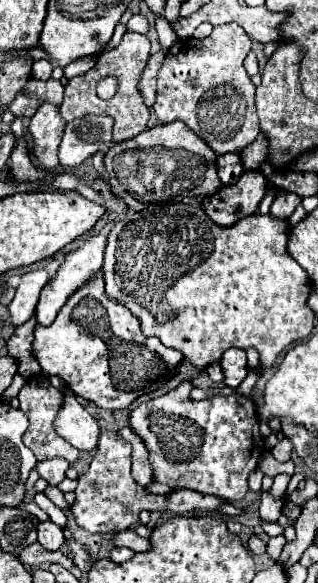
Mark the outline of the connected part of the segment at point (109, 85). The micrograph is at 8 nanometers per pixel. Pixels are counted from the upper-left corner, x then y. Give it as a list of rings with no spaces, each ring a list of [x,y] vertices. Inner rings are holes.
[[[107,77],[97,85],[97,95],[101,99],[109,99],[111,95],[115,95],[115,89],[117,89],[117,81],[113,77]]]

